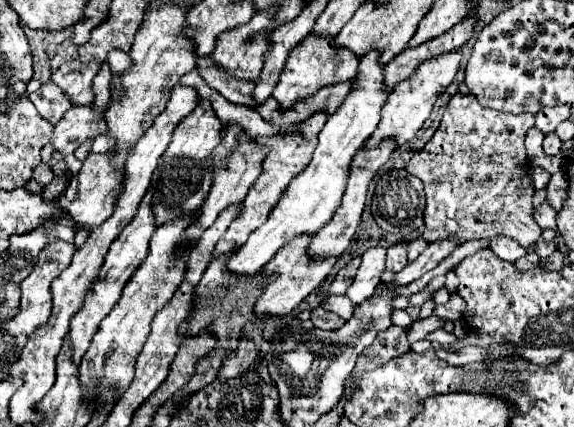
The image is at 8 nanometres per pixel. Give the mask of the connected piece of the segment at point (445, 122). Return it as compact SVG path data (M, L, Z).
M455 93L443 113L443 119L431 137L431 141L415 153L405 171L423 179L427 207L425 207L425 231L423 237L429 243L441 239L457 239L459 243L475 241L475 239L495 239L499 235L515 239L519 245L527 247L535 243L535 253L545 259L553 255L555 243L545 243L541 239L541 227L533 219L533 181L529 177L529 163L525 153L525 135L533 127L533 115L511 115L487 109L477 103L473 93Z

